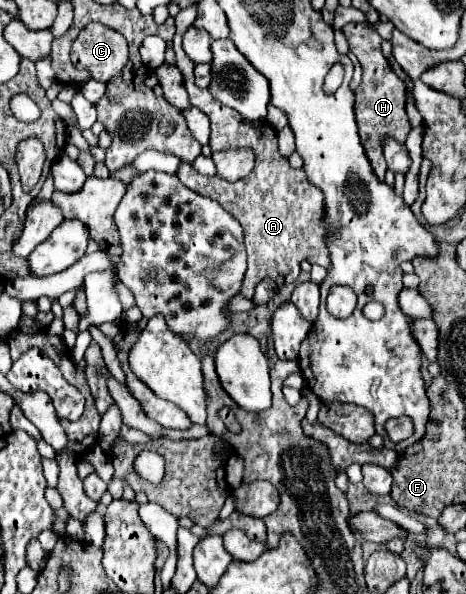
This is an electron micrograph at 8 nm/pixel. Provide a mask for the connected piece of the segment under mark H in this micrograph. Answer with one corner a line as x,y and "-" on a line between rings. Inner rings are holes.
349,23
341,31
347,37
349,49
355,53
355,57
359,59
363,67
363,79
361,79
361,85
355,89
355,103
353,103
361,145
365,147
365,155
371,161
371,167
377,179
383,181
387,171
385,157
383,157
383,141
391,137
399,143
405,143
411,131
411,125
405,113
405,83
395,75
389,61
383,57
381,53
383,39
369,23

